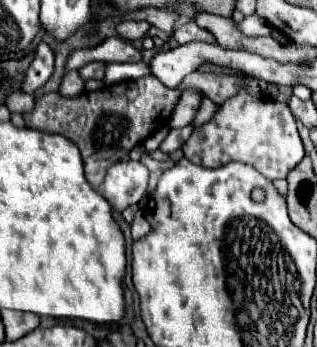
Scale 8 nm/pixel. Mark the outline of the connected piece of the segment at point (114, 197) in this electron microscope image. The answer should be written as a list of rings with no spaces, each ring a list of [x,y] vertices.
[[[117,161],[105,173],[99,193],[109,201],[113,211],[121,213],[147,195],[149,171],[139,161]]]

